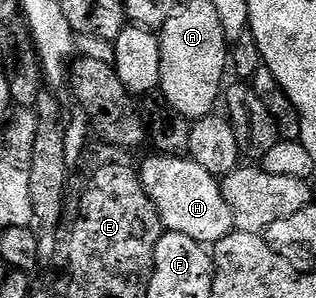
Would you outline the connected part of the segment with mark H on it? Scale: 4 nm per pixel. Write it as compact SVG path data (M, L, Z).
M155 155L139 163L139 176L167 231L188 234L194 241L212 246L235 229L233 210L223 195L219 177L188 156Z

